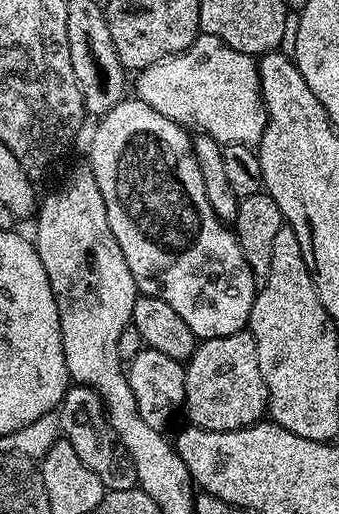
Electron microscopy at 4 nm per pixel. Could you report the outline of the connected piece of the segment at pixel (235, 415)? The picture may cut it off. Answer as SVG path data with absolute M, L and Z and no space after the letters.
M248 329L231 333L227 337L203 339L197 344L193 355L184 364L185 401L184 414L189 414L188 422L204 431L234 431L249 427L266 414L269 405L267 385L263 385L263 373L259 373L259 357L255 353L255 337Z

